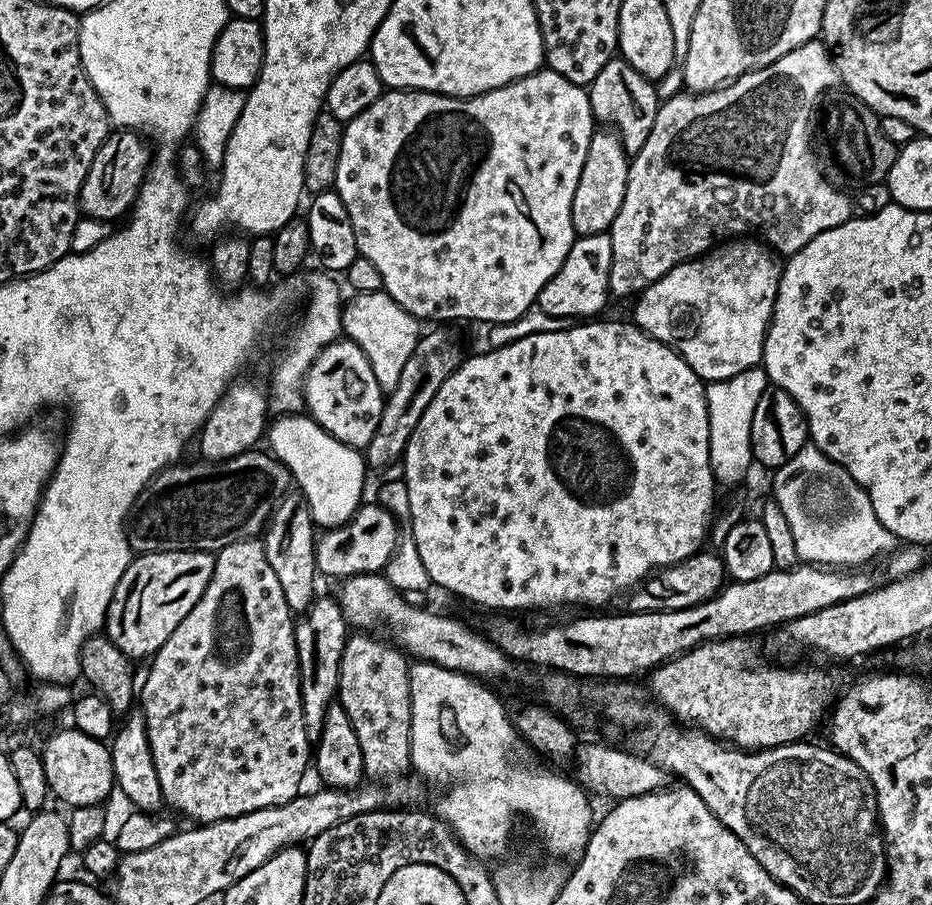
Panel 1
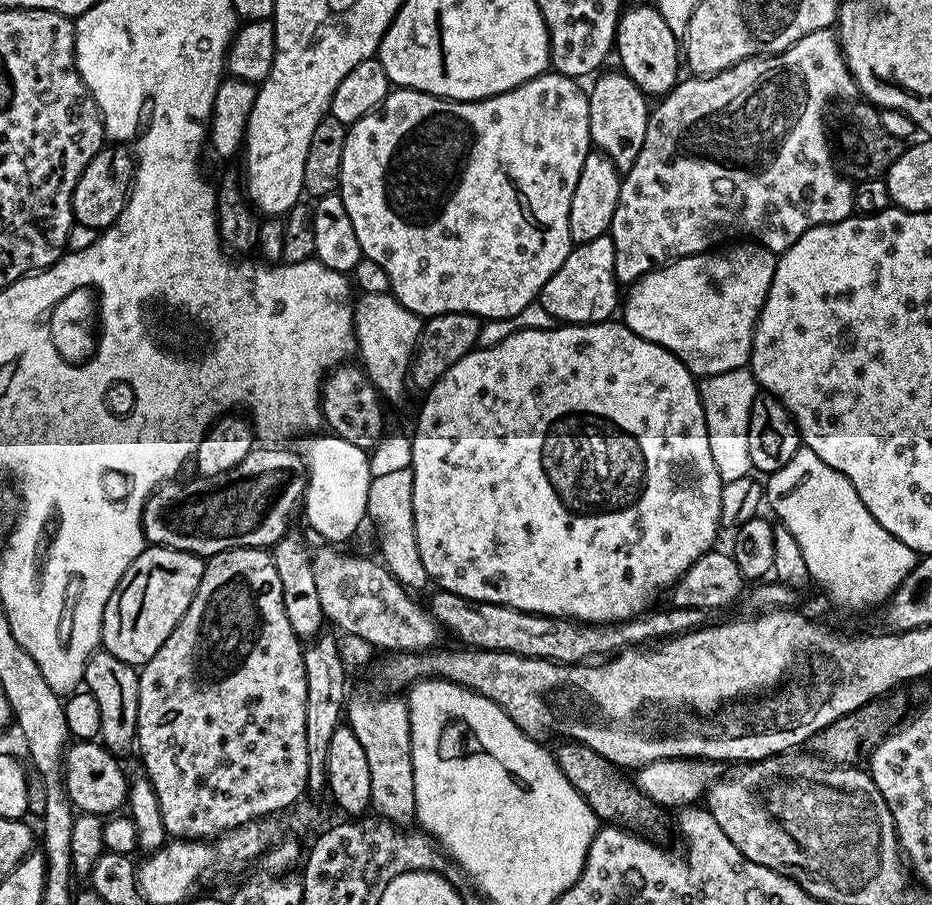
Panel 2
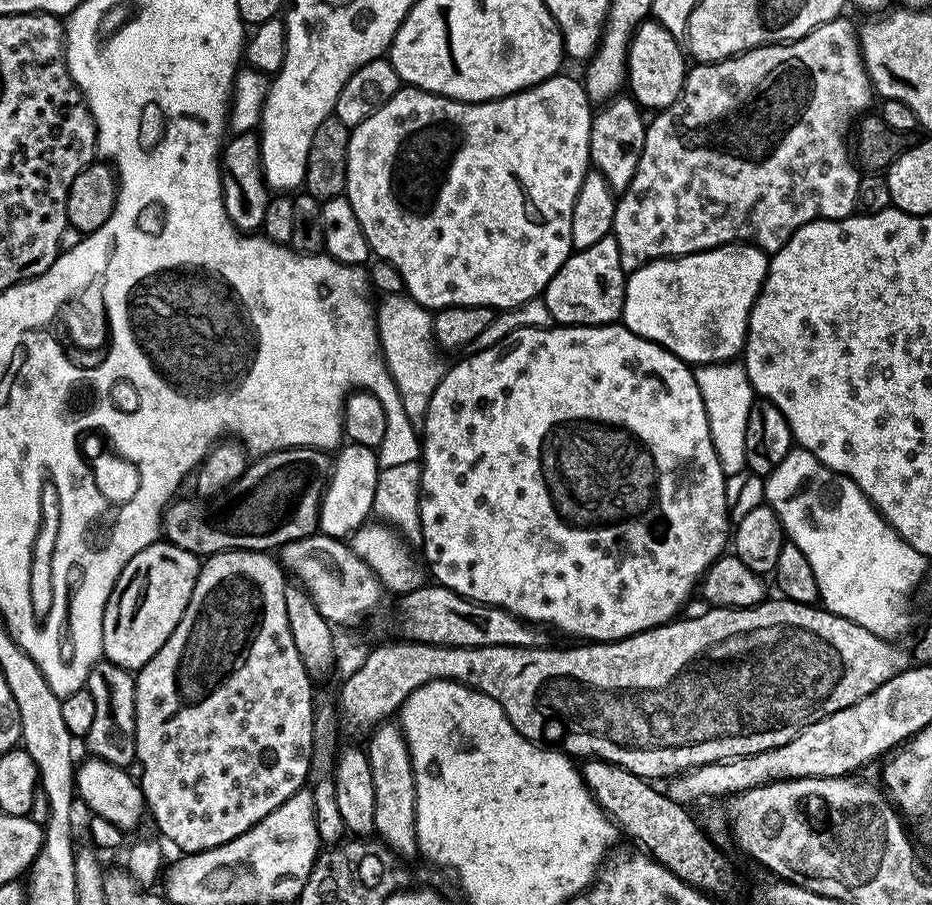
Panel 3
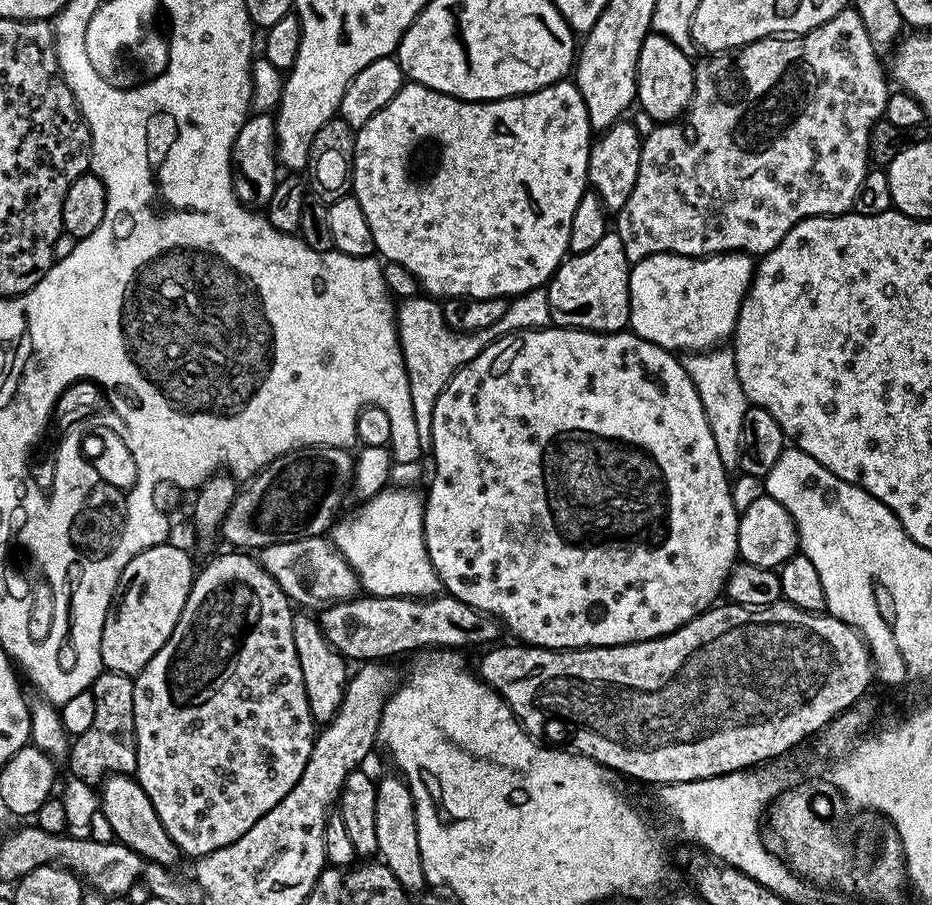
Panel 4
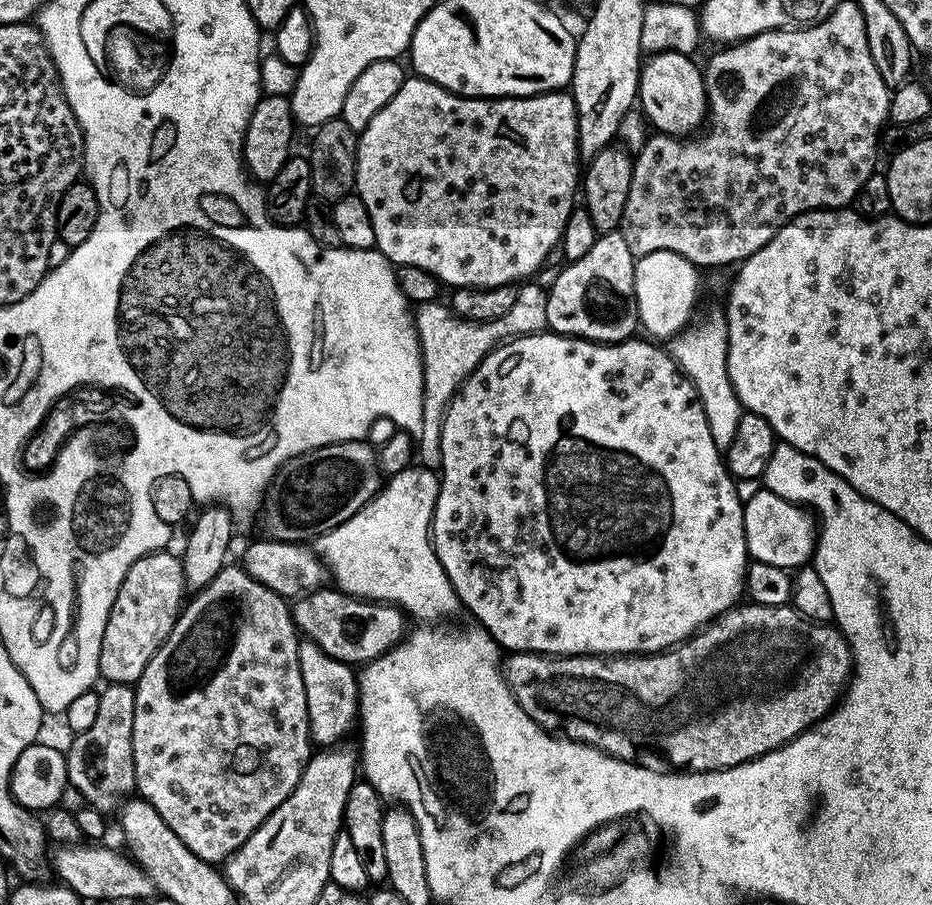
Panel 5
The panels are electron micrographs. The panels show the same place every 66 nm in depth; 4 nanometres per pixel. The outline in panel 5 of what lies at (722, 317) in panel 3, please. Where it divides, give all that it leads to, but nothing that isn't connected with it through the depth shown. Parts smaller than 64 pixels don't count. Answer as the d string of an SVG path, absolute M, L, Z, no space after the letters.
M654 250L636 260L636 305L640 315L640 328L648 331L649 337L671 338L689 327L693 319L692 311L700 300L700 275L702 272L697 265L682 258L682 254L674 254L674 250Z

